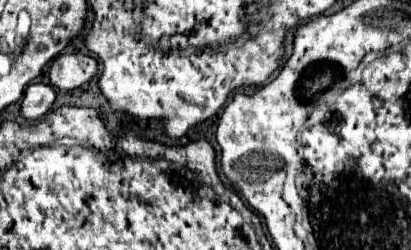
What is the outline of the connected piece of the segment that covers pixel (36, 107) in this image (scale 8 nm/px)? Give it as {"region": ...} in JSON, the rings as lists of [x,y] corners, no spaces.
{"region":[[[33,83],[25,89],[19,115],[23,119],[39,119],[49,111],[53,101],[55,101],[53,87],[45,85],[45,83]]]}

